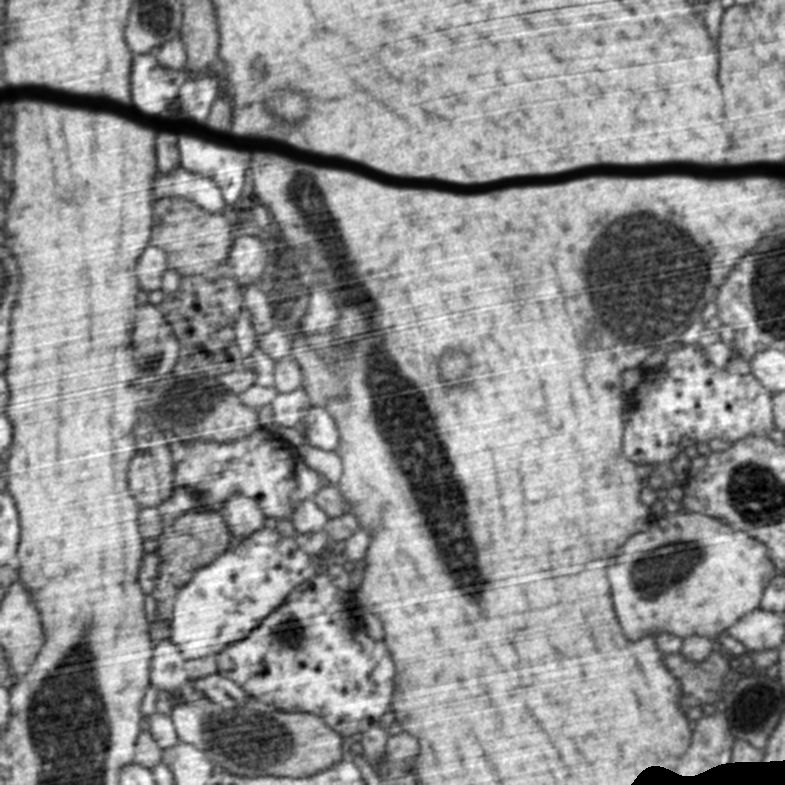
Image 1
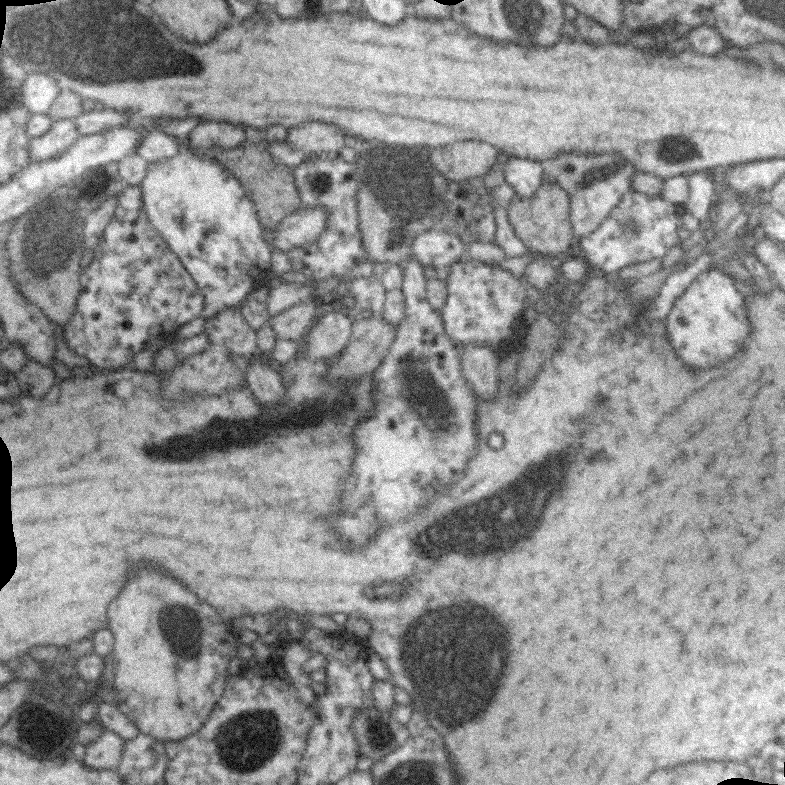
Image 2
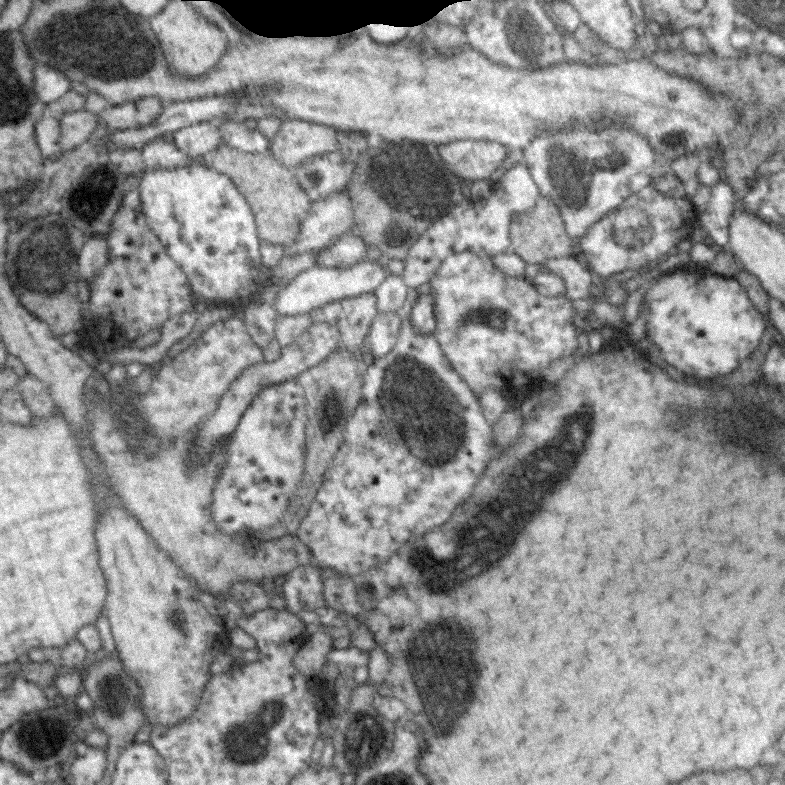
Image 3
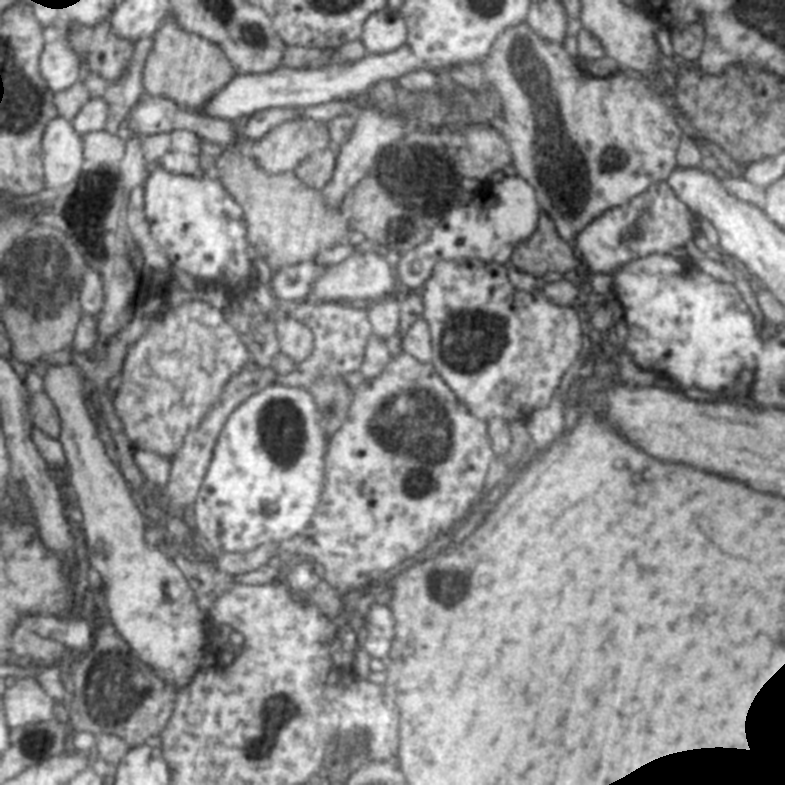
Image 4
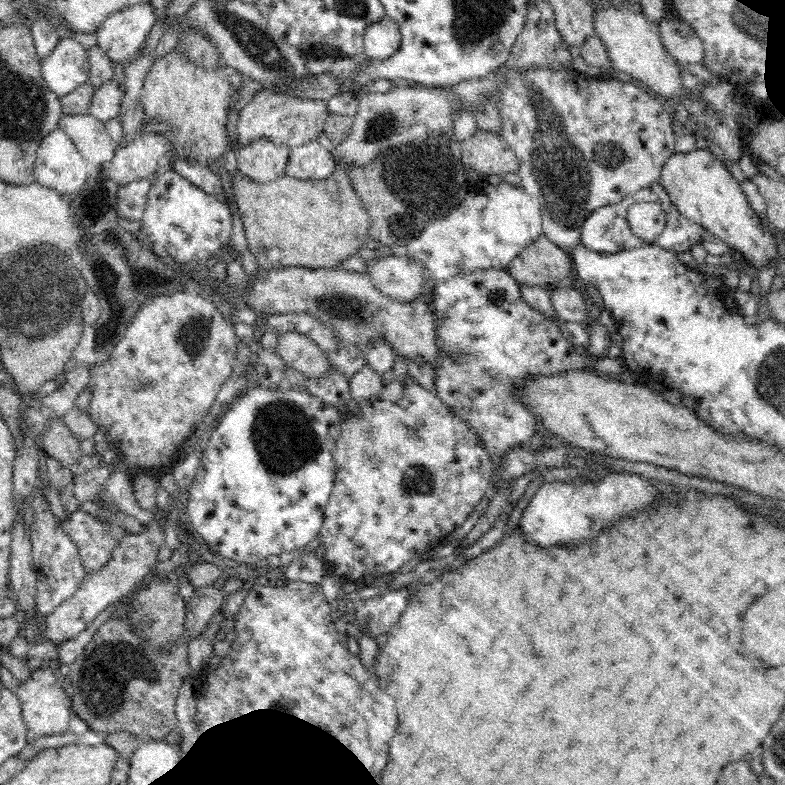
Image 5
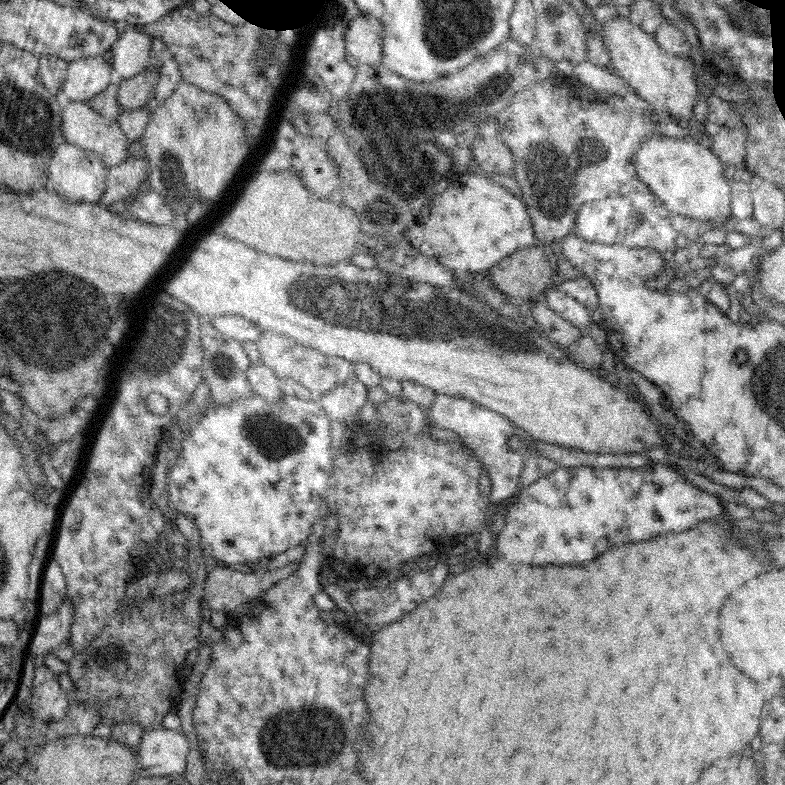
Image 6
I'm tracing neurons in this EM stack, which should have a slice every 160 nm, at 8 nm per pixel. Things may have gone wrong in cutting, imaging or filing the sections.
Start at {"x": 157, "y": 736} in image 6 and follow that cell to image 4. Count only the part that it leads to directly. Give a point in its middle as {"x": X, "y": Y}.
{"x": 143, "y": 778}

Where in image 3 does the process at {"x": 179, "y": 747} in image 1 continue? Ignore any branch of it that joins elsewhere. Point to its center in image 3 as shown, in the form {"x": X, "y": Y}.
{"x": 76, "y": 128}

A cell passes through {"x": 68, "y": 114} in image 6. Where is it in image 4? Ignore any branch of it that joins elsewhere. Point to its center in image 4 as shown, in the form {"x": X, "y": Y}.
{"x": 99, "y": 147}

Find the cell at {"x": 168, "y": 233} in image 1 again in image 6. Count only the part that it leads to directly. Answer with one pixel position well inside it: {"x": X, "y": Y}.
{"x": 523, "y": 276}

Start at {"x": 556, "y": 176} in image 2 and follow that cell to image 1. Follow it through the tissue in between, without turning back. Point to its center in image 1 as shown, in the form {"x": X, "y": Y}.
{"x": 198, "y": 188}

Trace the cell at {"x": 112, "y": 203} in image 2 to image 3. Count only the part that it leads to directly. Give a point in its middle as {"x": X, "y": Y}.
{"x": 94, "y": 255}

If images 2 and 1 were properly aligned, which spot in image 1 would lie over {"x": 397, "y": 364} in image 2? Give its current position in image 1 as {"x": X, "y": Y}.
{"x": 365, "y": 380}

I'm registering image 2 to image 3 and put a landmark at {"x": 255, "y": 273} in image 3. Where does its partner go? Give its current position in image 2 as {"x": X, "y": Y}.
{"x": 255, "y": 273}

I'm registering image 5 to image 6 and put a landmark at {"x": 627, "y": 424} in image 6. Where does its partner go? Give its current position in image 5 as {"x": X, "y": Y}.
{"x": 631, "y": 426}

